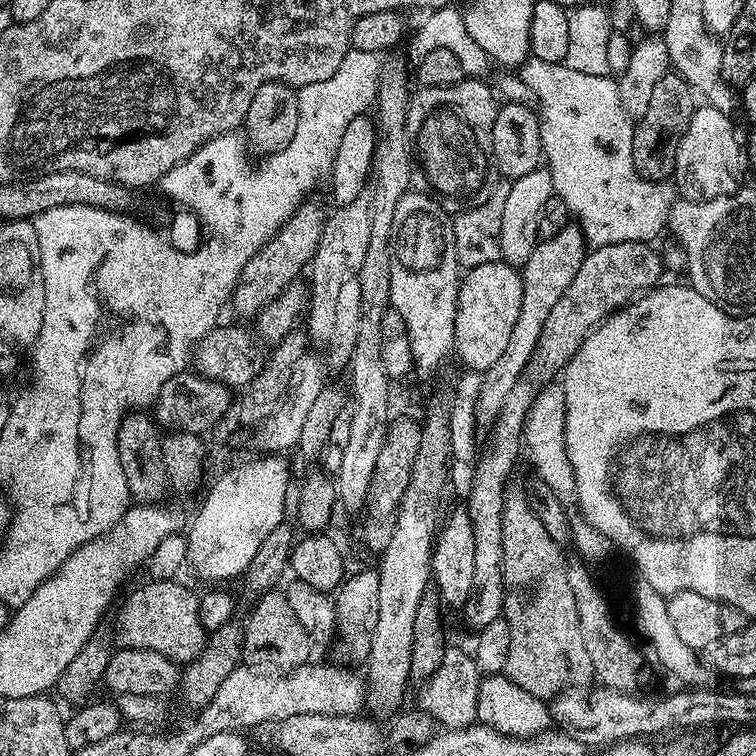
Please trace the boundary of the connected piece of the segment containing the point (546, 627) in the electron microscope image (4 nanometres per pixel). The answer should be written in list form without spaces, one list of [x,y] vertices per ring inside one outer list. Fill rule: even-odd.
[[[516,486],[504,494],[502,510],[502,558],[504,559],[504,611],[502,619],[510,626],[510,650],[506,654],[503,675],[522,686],[542,701],[549,701],[570,688],[584,688],[594,680],[590,654],[586,654],[586,642],[582,642],[582,630],[578,622],[578,602],[574,602],[574,590],[570,590],[569,561],[564,561],[554,537],[548,533],[544,520],[532,509],[528,496]]]

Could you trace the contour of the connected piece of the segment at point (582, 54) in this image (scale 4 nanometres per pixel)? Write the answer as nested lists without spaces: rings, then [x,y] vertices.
[[[581,3],[569,15],[570,47],[562,64],[529,59],[519,69],[518,75],[538,94],[542,111],[543,159],[552,174],[552,191],[566,202],[575,223],[580,225],[585,245],[589,249],[614,246],[614,242],[655,241],[655,236],[668,227],[668,215],[678,199],[672,182],[647,180],[634,170],[632,157],[633,117],[622,110],[616,80],[609,75],[606,46],[612,34],[607,7]]]

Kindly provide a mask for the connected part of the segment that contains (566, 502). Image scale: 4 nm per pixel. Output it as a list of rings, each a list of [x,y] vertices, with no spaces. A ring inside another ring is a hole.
[[[550,384],[539,389],[540,393],[534,400],[529,412],[528,420],[523,423],[524,434],[522,444],[531,464],[534,466],[541,480],[548,486],[553,496],[566,508],[573,509],[576,505],[576,479],[574,478],[574,468],[570,466],[567,450],[565,450],[565,392],[563,385]]]

